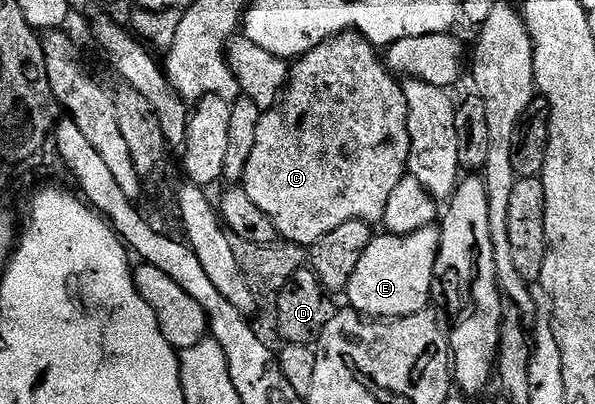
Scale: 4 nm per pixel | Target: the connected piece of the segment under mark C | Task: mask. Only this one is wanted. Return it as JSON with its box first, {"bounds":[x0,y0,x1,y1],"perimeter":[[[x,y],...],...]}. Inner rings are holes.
{"bounds":[242,29,411,249],"perimeter":[[[355,29],[341,31],[331,39],[322,41],[291,64],[288,85],[282,98],[276,106],[261,114],[254,149],[250,152],[250,161],[246,161],[242,186],[250,201],[254,201],[254,205],[258,205],[258,209],[262,209],[262,213],[266,213],[270,221],[274,221],[274,229],[281,240],[297,243],[300,247],[308,249],[319,239],[326,237],[326,233],[338,229],[338,225],[346,225],[346,221],[360,219],[369,225],[379,224],[386,213],[386,201],[390,201],[390,192],[394,185],[398,185],[398,181],[404,179],[408,170],[408,154],[411,152],[407,101],[401,80],[388,70],[382,62],[381,52],[379,55],[376,51],[379,50]]]}

